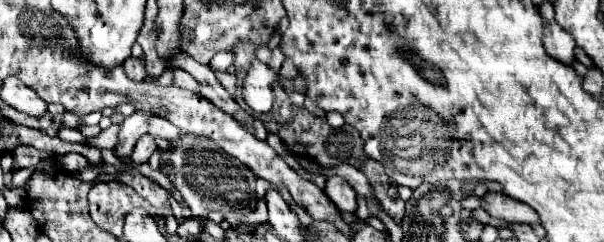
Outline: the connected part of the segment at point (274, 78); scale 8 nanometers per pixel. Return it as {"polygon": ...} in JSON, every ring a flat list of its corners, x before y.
{"polygon":[[254,60,250,70,246,72,246,78,242,82,242,96,248,108,254,112,266,114,272,108,270,84,279,84,287,92,293,105,304,107,304,94,294,90,294,79,283,78,278,72,270,70,266,64]]}

